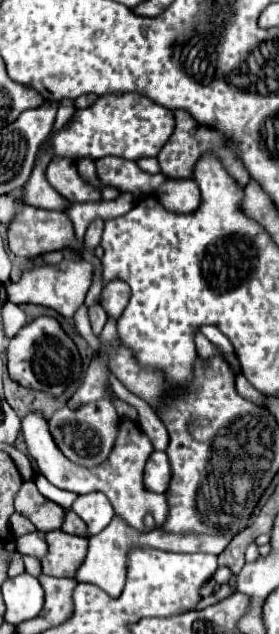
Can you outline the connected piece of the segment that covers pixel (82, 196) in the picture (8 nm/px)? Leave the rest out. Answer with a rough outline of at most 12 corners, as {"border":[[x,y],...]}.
{"border":[[53,157],[47,181],[67,201],[101,201],[75,161]]}

